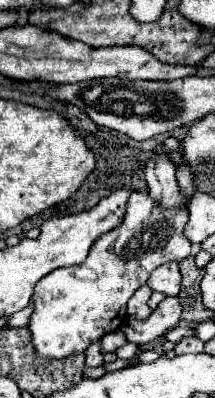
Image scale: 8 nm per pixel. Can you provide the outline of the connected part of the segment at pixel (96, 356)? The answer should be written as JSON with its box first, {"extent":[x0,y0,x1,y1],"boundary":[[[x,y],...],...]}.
{"extent":[85,342,103,368],"boundary":[[[93,342],[85,352],[85,368],[97,368],[103,364],[103,354],[99,348],[99,342]]]}

